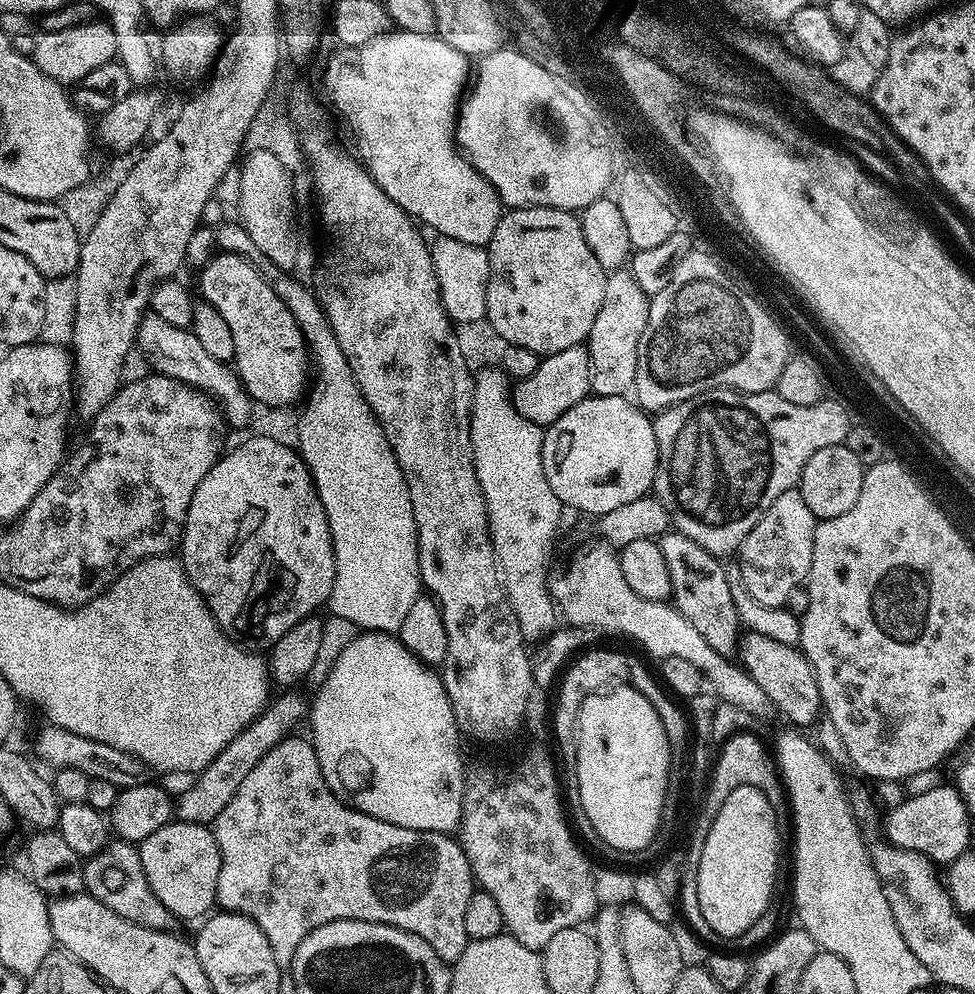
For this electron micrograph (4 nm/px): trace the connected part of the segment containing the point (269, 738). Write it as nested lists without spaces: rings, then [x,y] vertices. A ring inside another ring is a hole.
[[[280,696],[277,700],[275,697],[274,703],[269,705],[260,719],[254,721],[235,742],[228,745],[228,748],[214,760],[210,767],[199,773],[193,779],[196,781],[180,797],[178,795],[175,797],[174,816],[176,820],[181,820],[187,824],[207,825],[211,825],[212,820],[216,820],[214,831],[220,851],[220,869],[216,879],[216,904],[223,911],[236,912],[237,915],[248,916],[249,919],[256,922],[258,930],[262,930],[262,934],[266,934],[266,942],[270,942],[270,950],[274,950],[274,962],[278,962],[281,970],[291,969],[294,954],[298,950],[302,938],[306,938],[308,932],[313,932],[318,926],[329,924],[335,920],[361,920],[362,922],[385,924],[413,932],[418,934],[418,938],[422,938],[431,946],[434,954],[438,954],[438,958],[442,958],[446,962],[455,962],[462,954],[462,950],[466,950],[468,945],[466,905],[469,904],[474,891],[470,864],[459,843],[451,835],[443,832],[410,830],[406,826],[394,826],[390,822],[382,822],[373,816],[362,814],[357,808],[349,808],[344,801],[338,799],[330,790],[326,778],[322,778],[322,770],[318,766],[318,754],[314,750],[311,739],[280,740],[291,730],[292,723],[300,715],[301,719],[305,712],[305,701],[303,704],[298,697]]]

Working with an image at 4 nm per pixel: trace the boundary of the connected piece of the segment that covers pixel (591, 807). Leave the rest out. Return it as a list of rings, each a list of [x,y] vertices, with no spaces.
[[[617,686],[611,690],[595,692],[594,695],[588,696],[582,702],[580,714],[576,717],[576,759],[574,767],[576,767],[576,788],[580,791],[580,803],[578,808],[585,812],[586,818],[590,818],[590,823],[597,831],[599,839],[605,844],[619,852],[640,852],[647,847],[655,838],[656,832],[661,826],[661,816],[663,814],[664,796],[670,789],[668,783],[668,767],[674,763],[672,749],[668,745],[666,730],[659,720],[658,714],[655,712],[654,706],[650,704],[646,697],[638,692],[636,688],[631,686]]]

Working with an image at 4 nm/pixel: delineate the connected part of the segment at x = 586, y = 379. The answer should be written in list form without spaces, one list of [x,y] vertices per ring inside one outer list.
[[[577,346],[543,357],[538,370],[529,380],[521,380],[512,388],[512,401],[530,422],[547,426],[556,421],[570,406],[578,406],[592,392],[592,359],[587,347]]]

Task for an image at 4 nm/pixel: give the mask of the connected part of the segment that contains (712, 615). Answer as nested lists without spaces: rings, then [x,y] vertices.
[[[675,530],[663,533],[658,543],[670,570],[671,603],[680,611],[682,618],[686,618],[686,622],[690,622],[690,626],[697,628],[698,634],[706,638],[706,643],[713,650],[729,658],[735,657],[742,644],[742,625],[730,594],[729,569],[723,568],[717,557]]]

